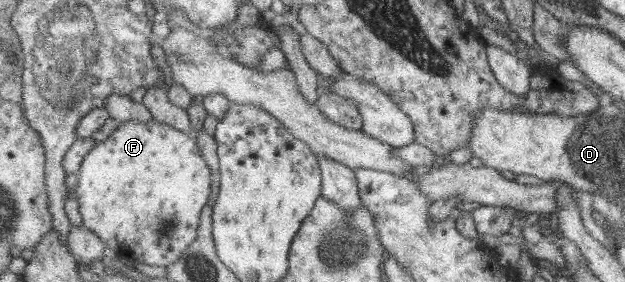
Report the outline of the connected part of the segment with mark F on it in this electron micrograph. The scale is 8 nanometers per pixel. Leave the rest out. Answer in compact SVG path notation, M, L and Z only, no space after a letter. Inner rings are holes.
M156 119L151 122L129 120L119 124L107 139L91 150L77 174L75 191L83 225L105 242L112 255L124 254L151 266L169 266L177 262L198 237L203 209L212 196L212 179L213 171L203 159L195 135Z

